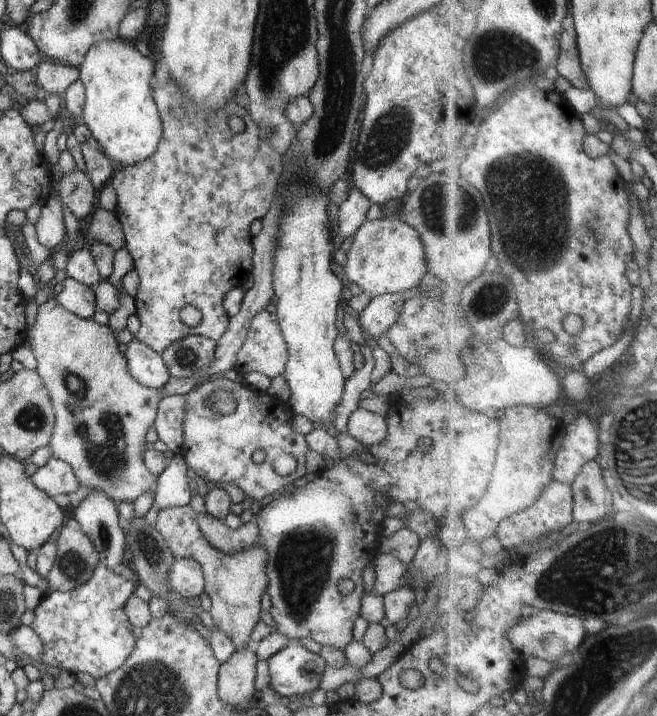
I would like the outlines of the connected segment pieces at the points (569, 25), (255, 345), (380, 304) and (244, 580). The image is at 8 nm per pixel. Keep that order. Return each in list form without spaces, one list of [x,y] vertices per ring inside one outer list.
[[[568,15],[564,21],[564,33],[562,52],[556,62],[559,74],[567,78],[574,86],[574,90],[587,91],[591,88],[589,78],[584,72],[579,36],[576,33],[577,26],[573,15]]]
[[[266,310],[251,320],[246,338],[238,351],[233,376],[262,372],[268,378],[283,374],[288,362],[288,347],[280,330],[277,315]]]
[[[384,293],[376,295],[370,304],[359,314],[361,328],[374,339],[398,322],[404,304],[402,293]]]
[[[190,507],[160,509],[156,530],[164,537],[176,559],[194,559],[202,567],[205,576],[205,592],[212,602],[210,616],[215,628],[224,632],[239,651],[251,641],[250,635],[260,620],[260,601],[267,589],[267,552],[262,544],[245,551],[225,555],[216,550],[203,535],[197,523],[198,513]]]

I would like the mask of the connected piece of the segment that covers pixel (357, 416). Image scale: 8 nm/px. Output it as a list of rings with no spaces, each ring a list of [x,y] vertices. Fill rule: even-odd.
[[[358,407],[349,417],[347,432],[366,447],[377,445],[386,436],[389,426],[385,417]]]

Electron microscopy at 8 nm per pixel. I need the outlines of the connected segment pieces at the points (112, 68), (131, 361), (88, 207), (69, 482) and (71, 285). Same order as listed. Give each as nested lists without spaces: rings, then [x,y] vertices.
[[[122,38],[95,42],[78,66],[85,88],[84,122],[115,167],[124,168],[147,159],[156,149],[162,136],[163,124],[153,99],[154,59],[142,55],[134,42]]]
[[[136,338],[126,345],[124,356],[129,371],[142,386],[161,389],[171,379],[161,354]]]
[[[77,168],[64,175],[58,183],[61,201],[67,204],[78,219],[93,212],[93,202],[96,198],[94,191],[94,185],[86,173]]]
[[[52,457],[43,467],[37,468],[31,477],[33,483],[51,497],[72,494],[81,486],[72,467],[56,457]]]
[[[66,277],[58,286],[55,298],[68,312],[81,319],[92,319],[96,312],[96,298],[93,288]]]

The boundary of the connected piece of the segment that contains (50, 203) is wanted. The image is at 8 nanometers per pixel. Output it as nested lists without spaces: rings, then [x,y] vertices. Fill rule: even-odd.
[[[50,196],[42,205],[41,218],[35,224],[40,244],[43,244],[50,251],[56,251],[66,239],[64,226],[64,212],[59,200]]]

